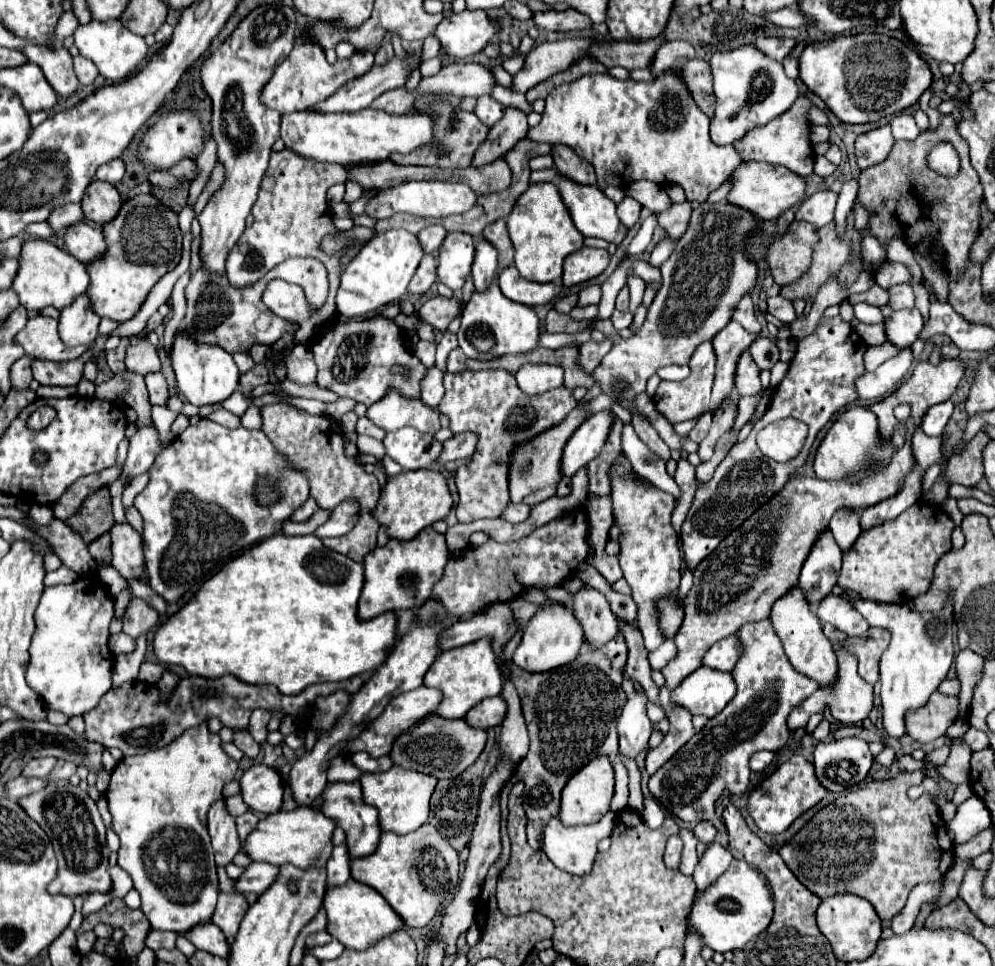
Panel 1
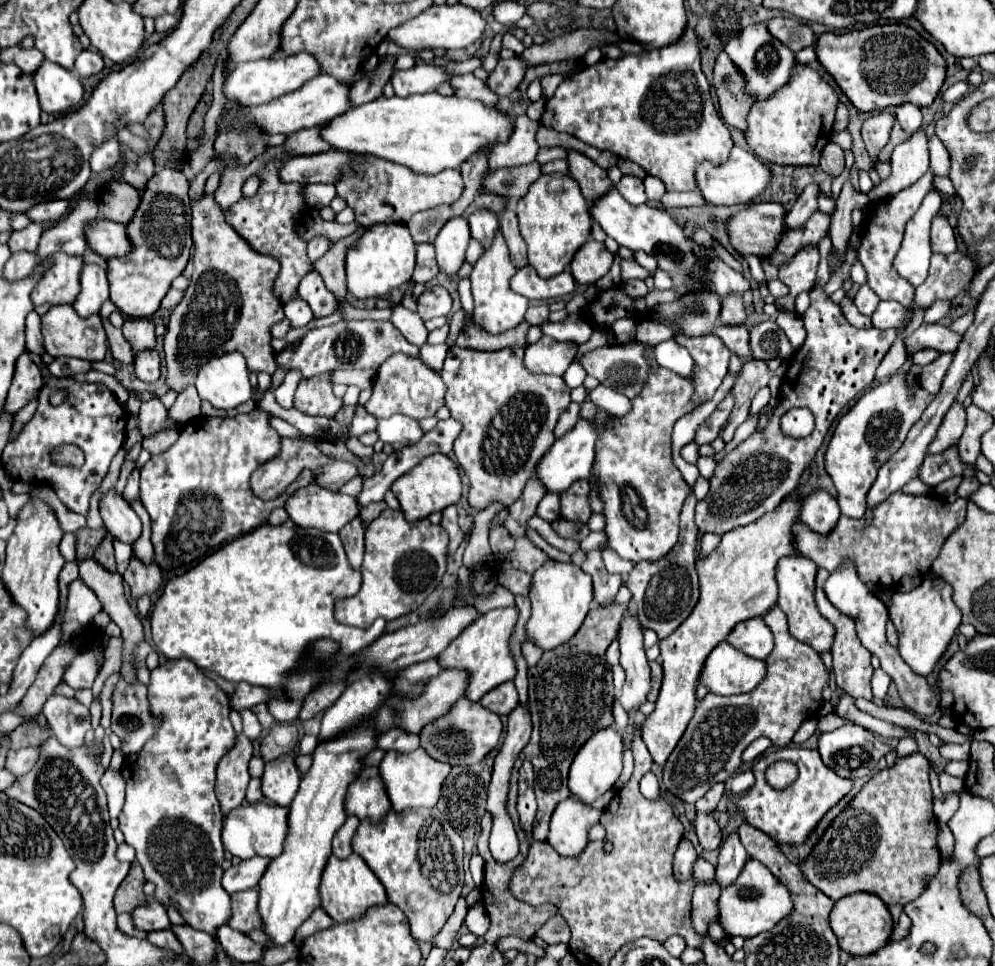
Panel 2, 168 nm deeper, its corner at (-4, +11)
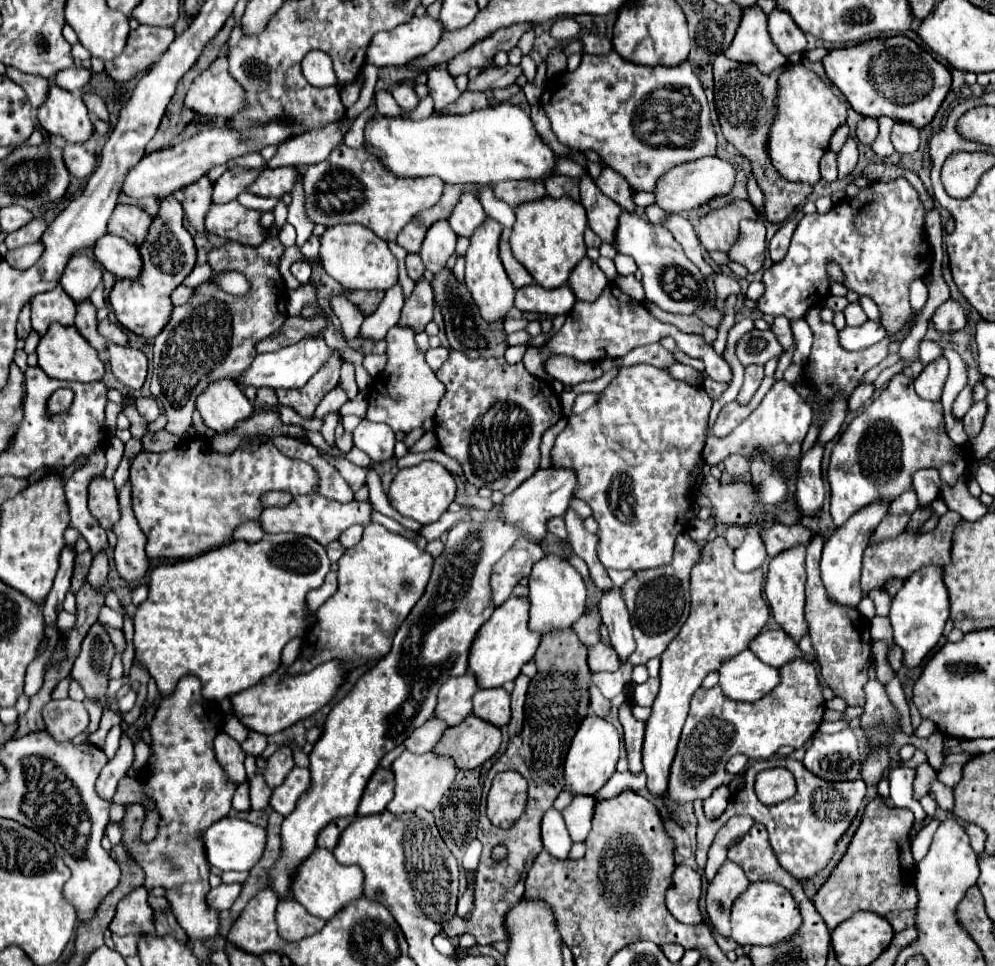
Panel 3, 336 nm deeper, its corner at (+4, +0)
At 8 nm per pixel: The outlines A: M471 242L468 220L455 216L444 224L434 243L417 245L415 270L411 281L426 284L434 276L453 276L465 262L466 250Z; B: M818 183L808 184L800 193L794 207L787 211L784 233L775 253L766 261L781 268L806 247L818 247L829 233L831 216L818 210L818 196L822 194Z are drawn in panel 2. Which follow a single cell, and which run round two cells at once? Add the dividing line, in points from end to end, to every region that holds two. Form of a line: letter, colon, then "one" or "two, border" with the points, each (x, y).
A: two, border (433, 243), (435, 260), (440, 274)
B: two, border (818, 210), (801, 226), (787, 229)

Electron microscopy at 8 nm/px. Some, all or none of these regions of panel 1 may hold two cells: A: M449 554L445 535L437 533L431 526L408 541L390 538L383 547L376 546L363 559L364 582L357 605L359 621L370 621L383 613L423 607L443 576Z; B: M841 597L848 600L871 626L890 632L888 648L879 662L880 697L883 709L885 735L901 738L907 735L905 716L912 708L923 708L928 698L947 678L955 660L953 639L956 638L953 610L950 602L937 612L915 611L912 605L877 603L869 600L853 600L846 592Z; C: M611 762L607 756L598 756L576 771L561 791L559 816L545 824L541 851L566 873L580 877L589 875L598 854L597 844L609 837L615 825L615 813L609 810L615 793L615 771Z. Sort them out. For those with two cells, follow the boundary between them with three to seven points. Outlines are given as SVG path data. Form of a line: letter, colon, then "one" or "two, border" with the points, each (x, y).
A: one
B: one
C: two, border (609, 810), (590, 824), (576, 824), (574, 826), (564, 824), (559, 816)

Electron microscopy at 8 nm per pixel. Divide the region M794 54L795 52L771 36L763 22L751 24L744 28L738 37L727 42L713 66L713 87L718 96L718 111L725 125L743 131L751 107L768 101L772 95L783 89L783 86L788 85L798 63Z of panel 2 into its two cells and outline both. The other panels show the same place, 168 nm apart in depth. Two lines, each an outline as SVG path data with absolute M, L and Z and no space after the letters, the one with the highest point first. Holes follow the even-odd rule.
M755 22L744 28L738 37L731 38L727 42L723 52L730 57L733 66L740 71L745 97L749 97L753 105L768 101L772 95L783 89L783 86L788 85L798 63L794 56L795 52L773 38L768 32L766 23L763 22Z
M723 51L716 57L713 76L719 114L725 121L725 125L743 131L745 119L753 107L753 101L745 97L740 71L733 66L730 57Z

